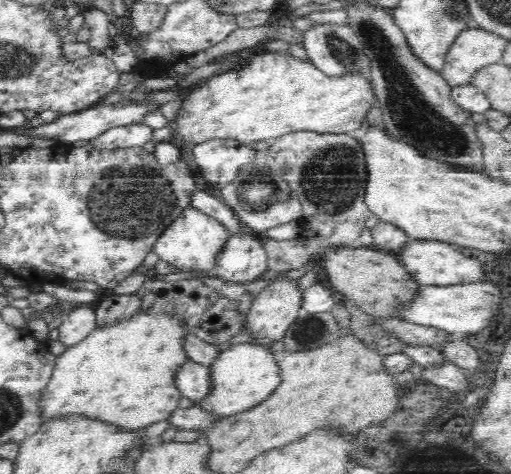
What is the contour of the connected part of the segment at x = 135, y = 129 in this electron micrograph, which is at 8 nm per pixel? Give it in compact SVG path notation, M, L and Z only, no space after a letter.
M135 123L123 126L114 126L107 129L101 136L93 139L93 146L113 150L115 148L129 148L154 144L155 128L144 123Z

